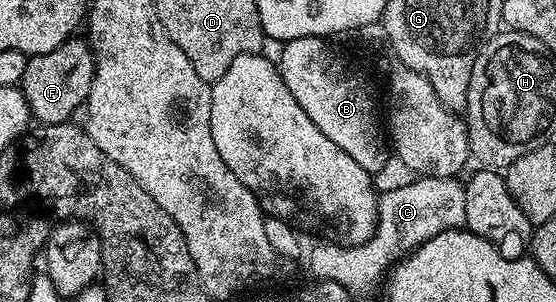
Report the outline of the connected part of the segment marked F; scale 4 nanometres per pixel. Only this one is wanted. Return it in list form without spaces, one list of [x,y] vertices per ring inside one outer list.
[[[73,37],[58,45],[58,49],[50,49],[50,53],[31,56],[26,73],[22,73],[22,81],[18,84],[28,102],[31,118],[40,125],[69,122],[72,114],[87,104],[95,72],[96,58],[84,37]]]

